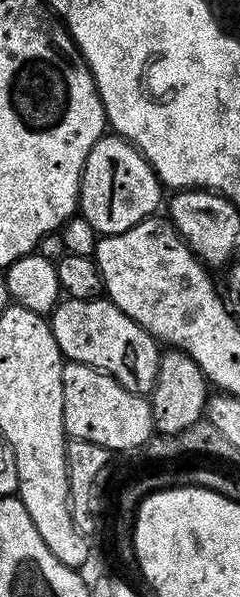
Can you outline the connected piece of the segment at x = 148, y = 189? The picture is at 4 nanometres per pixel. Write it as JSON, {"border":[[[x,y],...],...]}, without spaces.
{"border":[[[104,133],[102,137],[95,142],[93,149],[89,149],[89,157],[83,166],[83,176],[79,182],[79,206],[78,210],[93,225],[93,229],[99,232],[100,236],[116,235],[125,233],[133,229],[142,219],[152,218],[159,207],[159,198],[165,194],[161,186],[159,177],[156,175],[151,163],[139,151],[139,148],[125,139],[121,135],[114,133]]]}

